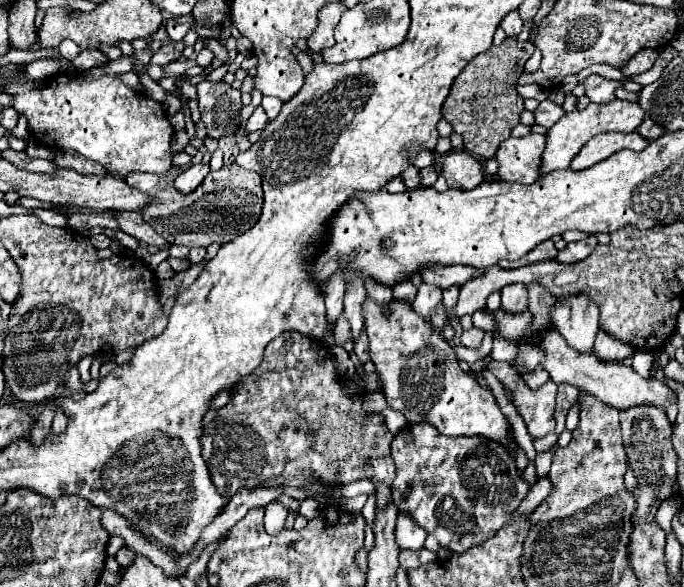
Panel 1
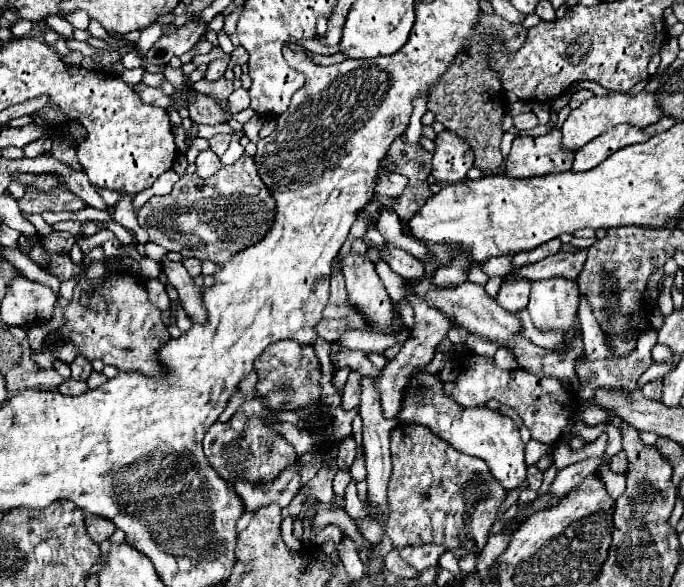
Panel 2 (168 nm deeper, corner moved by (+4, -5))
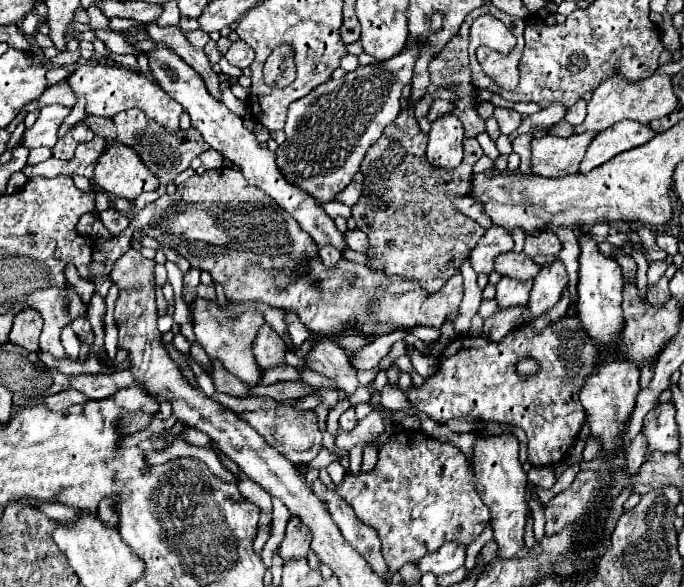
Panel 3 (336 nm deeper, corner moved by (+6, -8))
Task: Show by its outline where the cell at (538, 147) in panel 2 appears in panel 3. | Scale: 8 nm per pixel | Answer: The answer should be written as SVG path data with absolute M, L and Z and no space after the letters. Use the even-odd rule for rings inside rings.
M595 133L571 137L541 137L531 141L531 171L543 177L561 177L579 171L579 163Z

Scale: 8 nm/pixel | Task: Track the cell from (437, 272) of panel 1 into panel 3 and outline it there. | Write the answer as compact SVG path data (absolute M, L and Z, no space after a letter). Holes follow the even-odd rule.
M355 229L355 231L347 231L345 233L345 237L347 237L347 245L353 249L353 251L359 251L359 253L365 253L367 251L367 235L363 233L363 231L359 231L359 229Z

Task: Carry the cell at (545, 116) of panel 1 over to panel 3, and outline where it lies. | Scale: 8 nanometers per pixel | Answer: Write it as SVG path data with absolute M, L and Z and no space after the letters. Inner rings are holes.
M495 107L493 115L495 115L503 135L511 135L523 123L523 117L517 111L513 111L513 109L499 109L499 107Z

